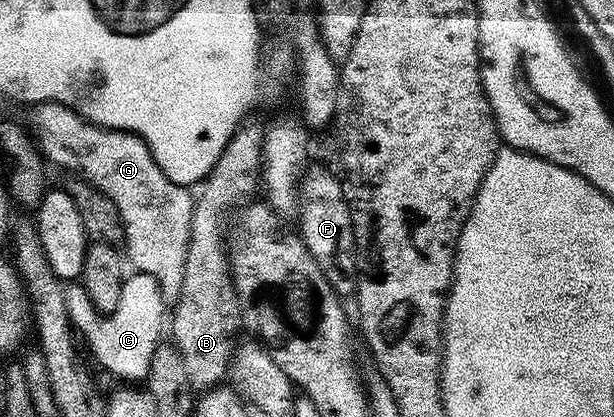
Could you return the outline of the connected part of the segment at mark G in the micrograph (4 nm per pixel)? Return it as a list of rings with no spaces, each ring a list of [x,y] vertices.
[[[44,101],[41,104],[37,104],[33,107],[34,112],[34,126],[37,132],[34,132],[37,145],[41,151],[41,155],[46,157],[51,163],[52,161],[60,166],[74,166],[76,168],[82,167],[83,172],[89,177],[86,177],[95,187],[100,187],[103,194],[107,199],[110,199],[119,207],[119,215],[126,221],[132,220],[129,224],[126,224],[126,232],[129,236],[132,235],[132,248],[136,252],[152,252],[152,261],[148,264],[148,276],[151,279],[156,280],[160,284],[160,289],[164,295],[165,300],[169,302],[175,302],[180,299],[180,291],[182,286],[186,282],[186,265],[188,263],[188,250],[190,247],[190,237],[192,235],[192,206],[194,203],[193,197],[190,195],[187,187],[175,184],[172,180],[169,180],[168,175],[165,174],[159,166],[156,165],[156,159],[152,156],[152,150],[135,134],[129,134],[123,130],[107,130],[101,128],[99,125],[93,124],[91,121],[85,120],[79,113],[73,111],[71,108],[66,107],[64,104],[60,104],[56,101]]]

